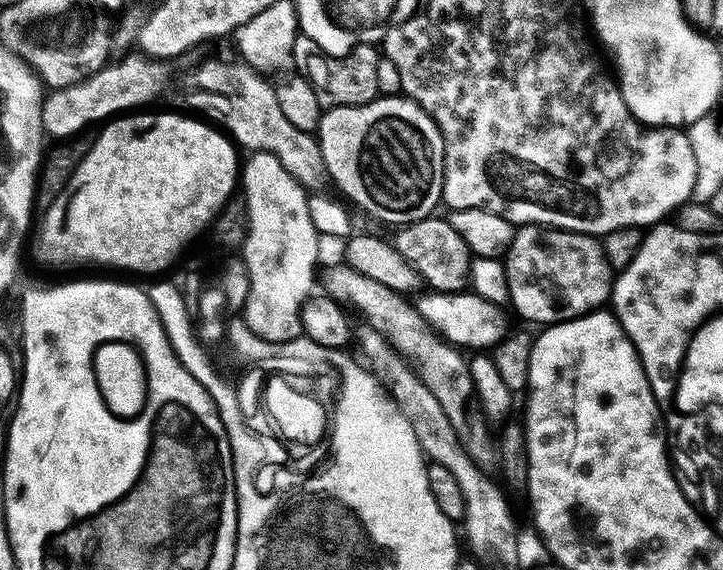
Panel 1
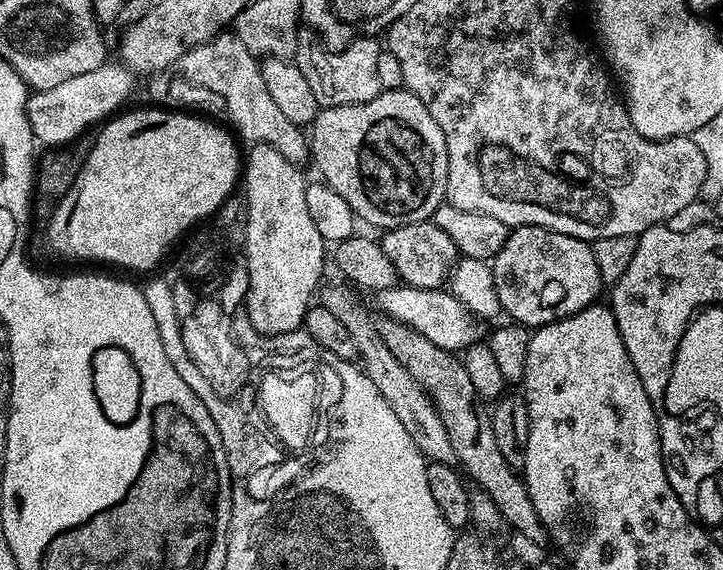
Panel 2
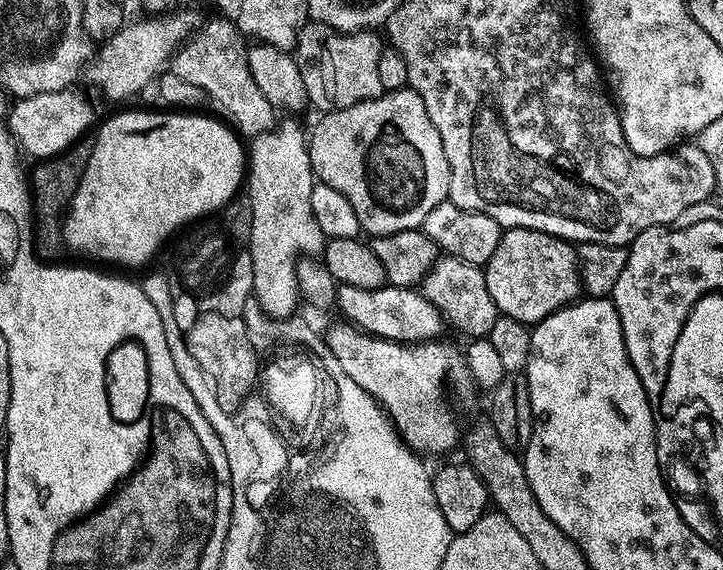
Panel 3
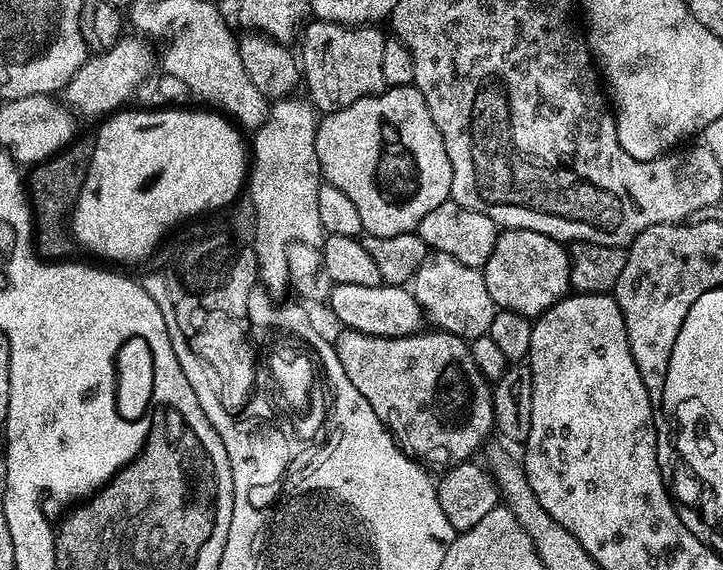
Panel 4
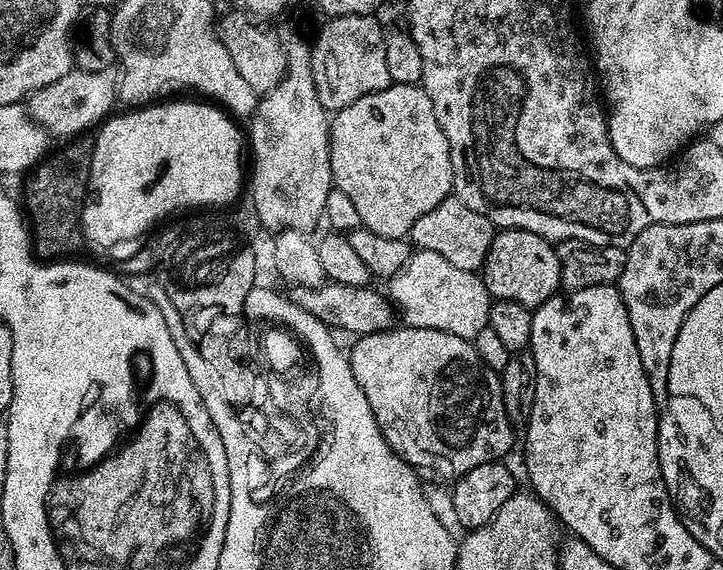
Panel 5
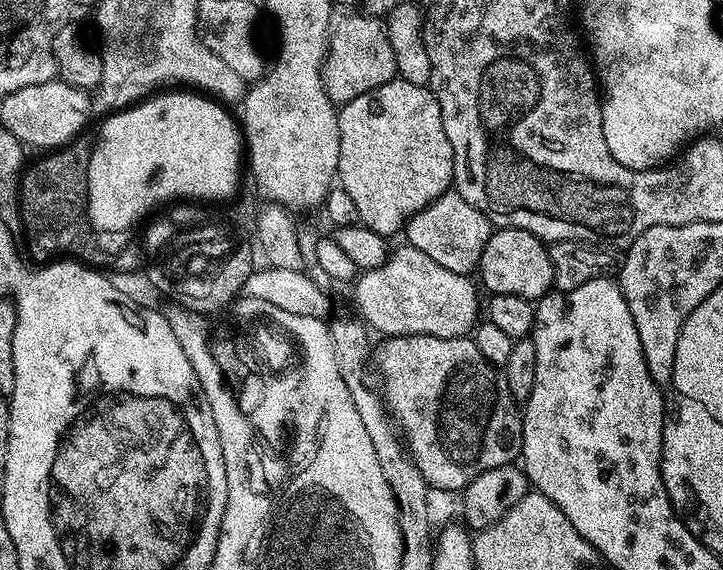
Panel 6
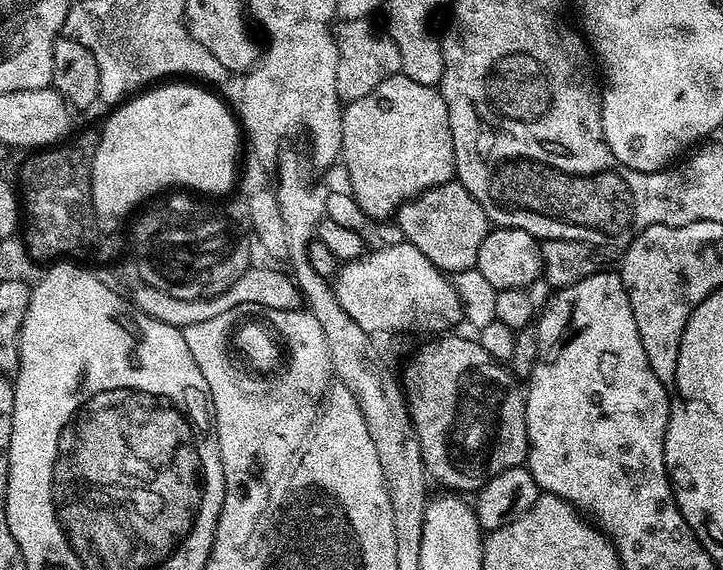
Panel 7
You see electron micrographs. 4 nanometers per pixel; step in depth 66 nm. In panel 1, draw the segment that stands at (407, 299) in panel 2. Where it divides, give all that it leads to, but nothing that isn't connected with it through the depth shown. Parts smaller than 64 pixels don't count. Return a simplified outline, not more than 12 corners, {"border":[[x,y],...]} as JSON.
{"border":[[468,290],[415,301],[424,323],[461,349],[509,335],[501,305]]}

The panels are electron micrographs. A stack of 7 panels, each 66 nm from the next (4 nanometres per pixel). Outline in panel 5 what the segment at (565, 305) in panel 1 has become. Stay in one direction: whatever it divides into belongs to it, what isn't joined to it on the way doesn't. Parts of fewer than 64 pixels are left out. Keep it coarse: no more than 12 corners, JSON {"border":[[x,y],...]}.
{"border":[[501,228],[482,275],[489,296],[533,310],[561,291],[553,241]]}

